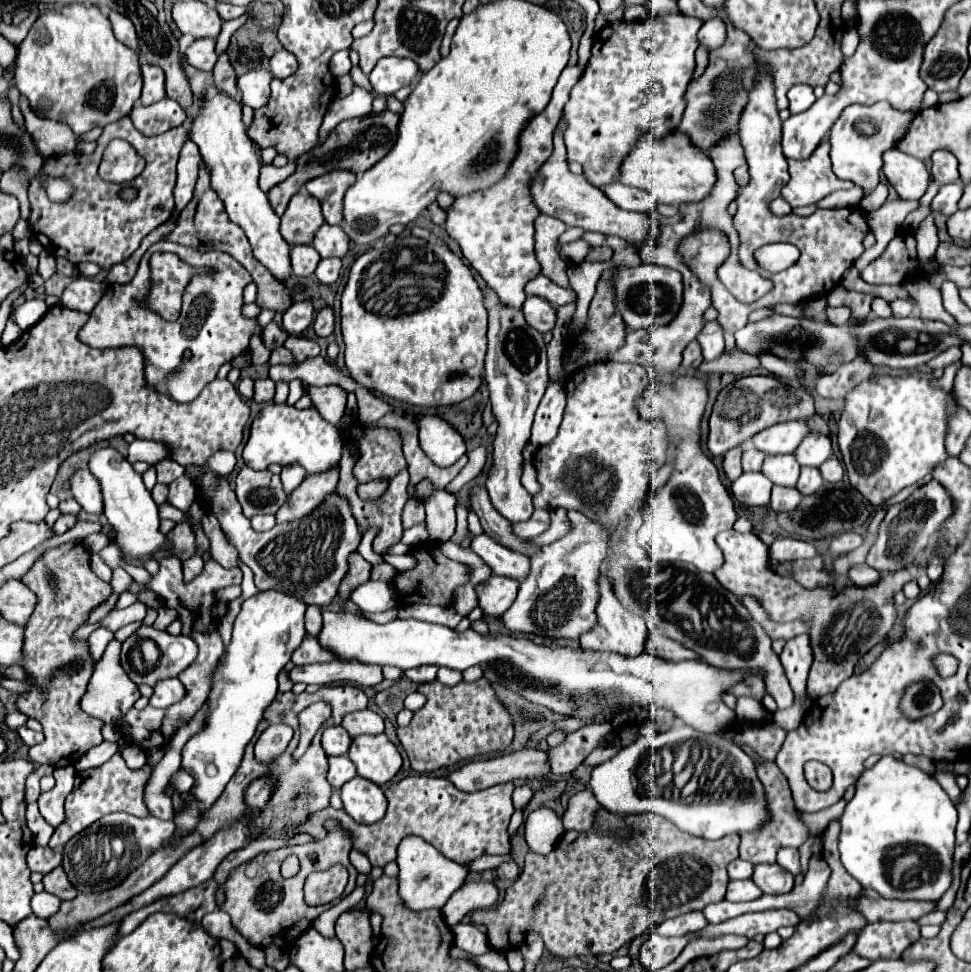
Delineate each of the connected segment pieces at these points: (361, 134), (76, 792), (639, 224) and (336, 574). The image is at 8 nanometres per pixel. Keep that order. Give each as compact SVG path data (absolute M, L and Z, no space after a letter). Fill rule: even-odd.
M391 110L381 112L381 114L371 114L367 118L345 120L341 126L337 126L333 132L329 132L325 142L319 142L307 154L301 154L299 158L295 158L295 172L285 182L281 182L269 190L269 202L275 210L275 214L283 216L291 196L295 196L305 182L309 182L317 176L323 176L333 170L349 170L353 174L363 174L365 170L369 170L375 162L385 158L391 152L391 148L395 146L397 126L399 126L399 114L395 114Z
M117 752L103 766L91 768L91 776L87 776L87 778L79 776L75 782L75 788L69 792L69 796L65 800L65 820L55 828L55 832L49 840L49 846L51 848L65 846L81 830L85 830L87 826L91 826L93 822L97 822L99 818L103 818L105 814L111 814L111 812L127 812L127 814L133 814L139 818L149 816L147 806L143 806L143 790L145 790L149 774L151 774L149 764L141 770L129 770L125 766L121 754Z
M559 128L555 134L555 148L549 160L537 170L533 182L531 182L531 198L533 204L539 208L541 214L553 216L563 220L567 226L581 226L591 232L601 232L601 234L613 234L623 240L633 242L635 246L641 246L649 238L649 228L657 226L651 222L647 214L639 212L627 212L617 208L599 188L591 186L583 176L575 176L573 172L567 170L567 160L565 160L565 150L563 150L563 140L559 138Z
M207 472L197 484L207 490L205 494L209 496L211 512L219 518L221 528L239 550L241 560L253 570L259 590L279 590L283 594L301 598L305 604L329 606L333 602L339 582L347 572L347 556L357 550L361 540L361 530L347 498L339 496L335 490L311 514L295 522L277 524L269 532L255 532L227 480L217 482L215 474Z

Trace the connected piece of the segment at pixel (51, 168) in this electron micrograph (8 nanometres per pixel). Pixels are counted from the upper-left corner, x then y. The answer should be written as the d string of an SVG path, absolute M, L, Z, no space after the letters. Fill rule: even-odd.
M121 118L119 122L107 124L99 142L97 150L89 156L81 154L63 154L49 158L45 164L45 172L53 176L65 176L73 182L77 188L75 198L65 204L51 204L47 194L43 194L39 178L35 178L29 186L29 200L31 200L31 218L29 226L35 234L35 238L43 244L43 248L49 248L55 256L65 256L67 260L81 264L81 262L95 262L103 270L109 270L113 264L127 260L141 244L141 240L155 230L157 226L165 224L169 216L175 210L173 200L173 176L177 176L177 162L181 146L187 138L187 128L179 126L175 130L167 130L159 136L145 138L139 130L135 130L133 122L129 118ZM121 138L127 140L147 162L145 170L129 182L131 186L139 188L139 196L133 202L125 202L119 198L119 190L123 184L107 184L101 186L101 178L97 174L101 154L105 146L113 140ZM65 252L65 254L59 254Z

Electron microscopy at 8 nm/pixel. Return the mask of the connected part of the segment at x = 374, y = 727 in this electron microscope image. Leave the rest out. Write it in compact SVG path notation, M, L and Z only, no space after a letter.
M359 710L359 712L347 714L341 726L351 734L351 738L361 734L379 734L385 730L383 718L371 710Z

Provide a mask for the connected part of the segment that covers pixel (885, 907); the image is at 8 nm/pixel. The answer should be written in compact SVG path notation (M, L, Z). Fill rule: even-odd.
M863 890L857 908L867 916L869 922L903 922L919 920L923 914L933 910L933 902L899 902L885 900L875 890Z

